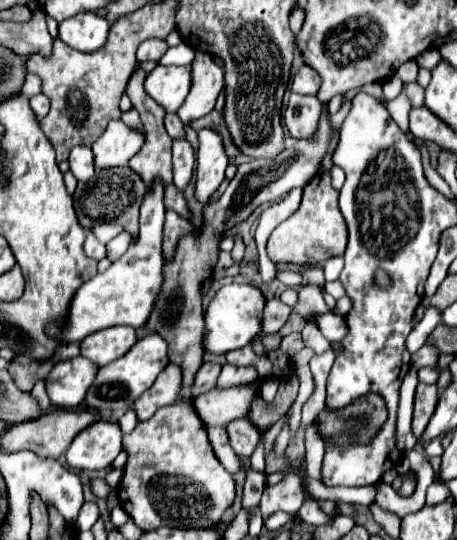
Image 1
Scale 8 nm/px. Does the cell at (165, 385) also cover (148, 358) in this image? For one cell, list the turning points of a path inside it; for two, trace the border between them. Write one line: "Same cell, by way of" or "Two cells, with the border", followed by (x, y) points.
Two cells, with the border (133, 407), (135, 401), (147, 389), (153, 386), (159, 373), (162, 373), (163, 369), (167, 368), (170, 362)

